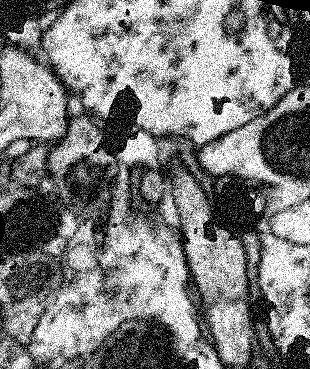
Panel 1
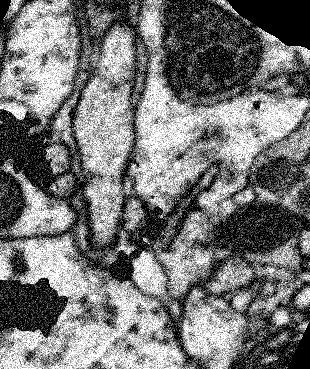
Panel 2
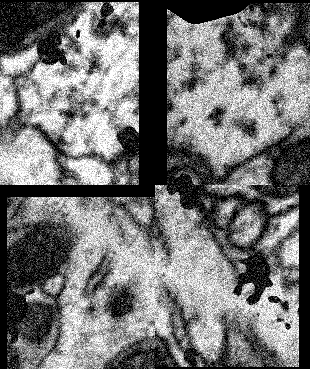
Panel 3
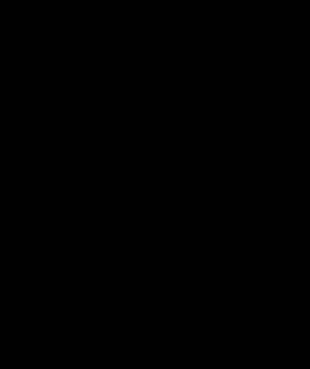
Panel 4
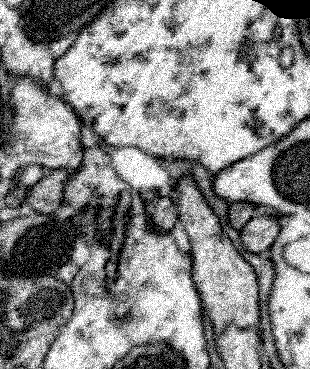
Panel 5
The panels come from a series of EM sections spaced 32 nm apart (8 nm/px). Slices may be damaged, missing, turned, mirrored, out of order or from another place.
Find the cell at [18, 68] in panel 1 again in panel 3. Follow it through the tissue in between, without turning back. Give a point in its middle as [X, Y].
[24, 161]

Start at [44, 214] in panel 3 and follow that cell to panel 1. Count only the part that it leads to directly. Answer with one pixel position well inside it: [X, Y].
[31, 169]

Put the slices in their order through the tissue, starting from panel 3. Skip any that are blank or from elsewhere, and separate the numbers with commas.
3, 2, 5, 1

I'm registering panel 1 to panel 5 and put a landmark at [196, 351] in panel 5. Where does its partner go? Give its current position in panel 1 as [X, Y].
[186, 323]

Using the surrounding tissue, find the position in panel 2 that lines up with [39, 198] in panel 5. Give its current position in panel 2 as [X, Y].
[245, 276]

